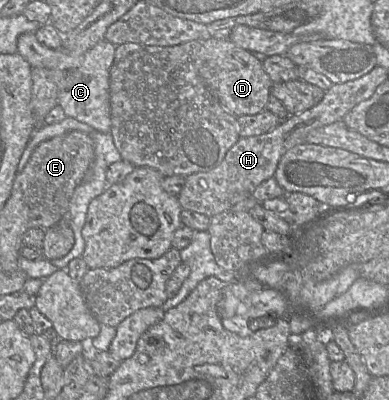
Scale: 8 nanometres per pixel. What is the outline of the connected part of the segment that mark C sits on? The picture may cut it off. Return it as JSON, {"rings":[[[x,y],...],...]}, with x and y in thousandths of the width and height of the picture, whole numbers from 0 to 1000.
{"rings":[[[62,83],[44,100],[46,133],[80,170],[116,170],[136,183],[149,223],[149,260],[170,293],[229,313],[239,323],[280,333],[285,318],[280,183],[298,115],[270,95],[206,138],[183,138],[162,123],[129,123],[105,110],[87,83]]]}

